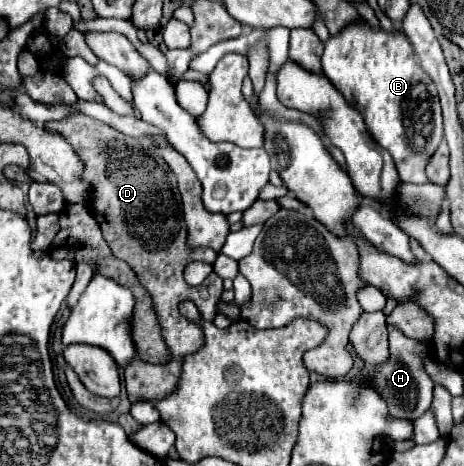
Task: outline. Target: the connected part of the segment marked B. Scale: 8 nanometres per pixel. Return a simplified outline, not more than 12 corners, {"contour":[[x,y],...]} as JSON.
{"contour":[[361,19],[321,63],[391,153],[427,183],[437,89],[407,37]]}

